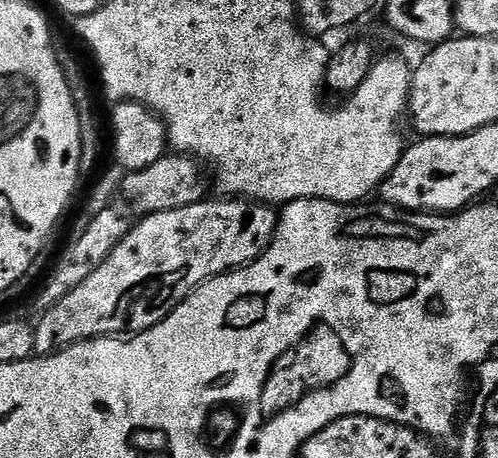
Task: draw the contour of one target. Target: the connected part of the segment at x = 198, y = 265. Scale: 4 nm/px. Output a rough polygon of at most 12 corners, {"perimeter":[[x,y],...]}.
{"perimeter":[[275,207],[139,217],[34,326],[34,354],[141,334],[254,262]]}

